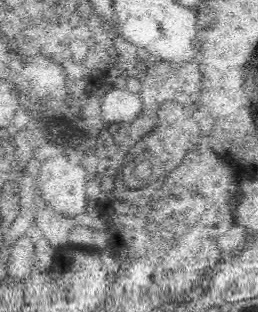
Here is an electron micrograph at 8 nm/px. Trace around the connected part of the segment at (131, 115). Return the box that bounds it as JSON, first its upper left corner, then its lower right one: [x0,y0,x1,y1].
[102,89,142,127]

